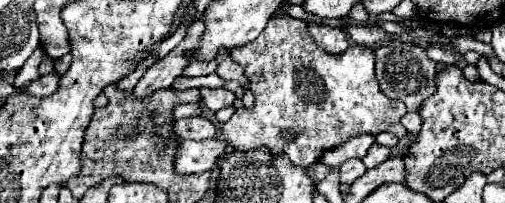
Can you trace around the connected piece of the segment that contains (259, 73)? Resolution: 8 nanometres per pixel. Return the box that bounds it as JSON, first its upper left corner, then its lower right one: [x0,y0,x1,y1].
[220,17,408,167]

